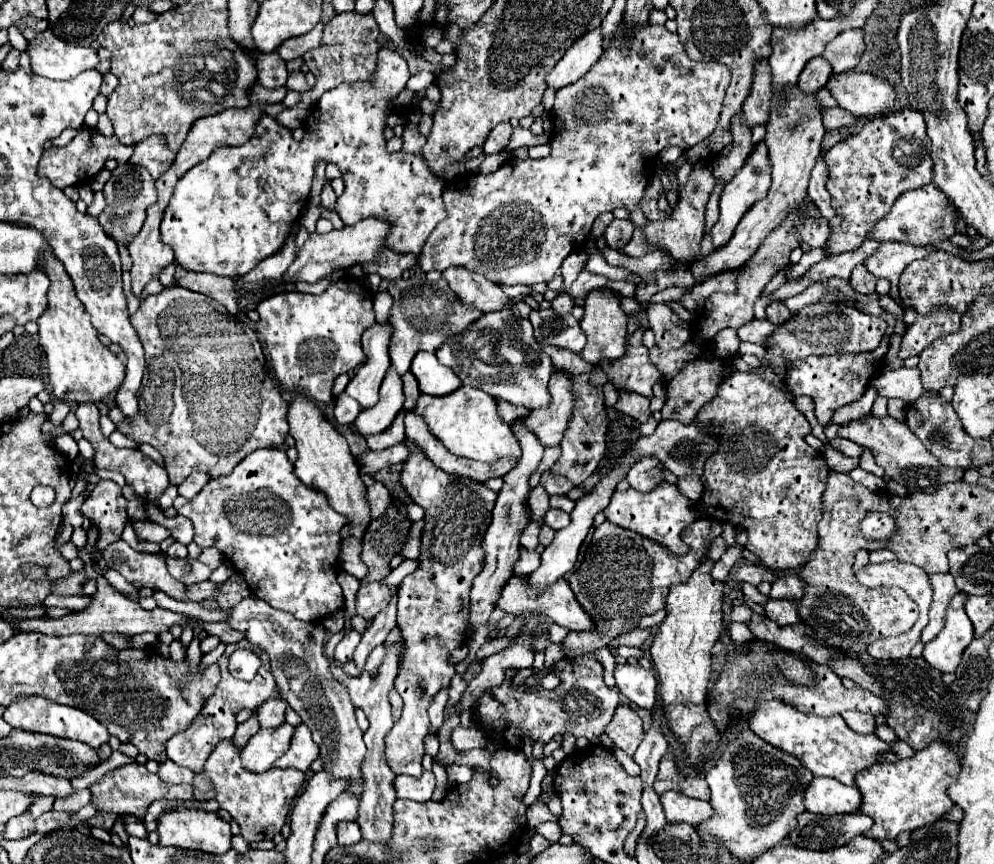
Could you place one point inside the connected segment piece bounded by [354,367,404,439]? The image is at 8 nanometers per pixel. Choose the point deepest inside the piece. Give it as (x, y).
(376, 419)

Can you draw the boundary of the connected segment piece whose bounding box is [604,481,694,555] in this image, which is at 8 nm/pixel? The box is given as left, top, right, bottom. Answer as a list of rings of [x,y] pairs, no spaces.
[[[664,481],[662,485],[658,485],[658,489],[654,489],[650,493],[638,493],[636,489],[616,491],[610,499],[610,505],[604,509],[604,515],[606,515],[606,519],[610,519],[612,523],[616,523],[624,529],[636,531],[640,535],[646,535],[652,541],[666,545],[676,555],[684,555],[688,551],[686,545],[682,545],[680,533],[694,521],[694,505],[672,483]]]

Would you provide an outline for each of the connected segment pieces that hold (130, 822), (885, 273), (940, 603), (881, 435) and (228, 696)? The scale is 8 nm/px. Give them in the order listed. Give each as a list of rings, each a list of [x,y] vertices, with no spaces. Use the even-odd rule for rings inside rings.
[[[124,815],[122,819],[124,819],[126,831],[128,831],[130,835],[136,835],[136,837],[140,837],[140,839],[146,839],[146,837],[148,837],[148,831],[146,831],[146,827],[144,827],[144,823],[142,823],[142,819],[140,819],[140,817]]]
[[[882,243],[882,247],[870,257],[870,261],[866,261],[866,269],[876,275],[876,277],[884,277],[891,283],[889,296],[894,299],[897,304],[904,309],[899,295],[898,277],[904,271],[904,267],[916,259],[924,259],[926,255],[934,253],[936,247],[928,245],[928,247],[910,247],[910,243]]]
[[[950,573],[930,575],[930,583],[934,587],[934,599],[932,599],[932,605],[930,605],[930,623],[926,625],[926,629],[922,631],[922,637],[920,637],[922,643],[932,641],[940,633],[940,629],[946,623],[944,615],[946,615],[948,603],[958,593],[958,589],[954,587],[954,577]]]
[[[872,417],[846,423],[840,431],[840,437],[850,439],[862,447],[868,447],[876,457],[876,463],[886,471],[886,477],[904,485],[908,493],[934,493],[940,485],[960,481],[964,477],[964,469],[952,469],[942,465],[930,451],[926,451],[924,443],[906,427],[904,421],[896,421],[892,417]]]
[[[246,639],[240,641],[240,643],[236,643],[236,645],[228,645],[226,651],[224,651],[224,655],[218,659],[218,665],[220,665],[220,669],[222,669],[222,681],[218,683],[214,695],[210,697],[210,701],[204,703],[204,707],[202,707],[200,715],[194,719],[194,723],[192,723],[186,731],[176,733],[176,735],[174,735],[172,739],[168,739],[168,743],[166,743],[166,755],[168,755],[174,763],[178,763],[178,765],[182,765],[182,767],[188,767],[188,769],[192,769],[194,773],[200,773],[200,771],[202,771],[204,761],[208,759],[210,751],[214,751],[214,747],[216,747],[222,739],[228,739],[228,737],[234,735],[234,731],[236,731],[236,721],[234,721],[234,717],[236,717],[236,713],[238,713],[240,709],[256,709],[256,707],[260,707],[266,699],[280,695],[280,693],[278,693],[278,687],[276,687],[276,681],[274,681],[274,677],[272,677],[272,673],[270,673],[268,655],[266,655],[262,649],[254,649]],[[240,647],[254,651],[254,653],[260,657],[260,661],[262,661],[262,665],[260,665],[260,669],[258,669],[258,673],[256,673],[256,677],[254,677],[252,681],[236,681],[234,677],[230,677],[230,673],[228,673],[228,669],[226,669],[226,667],[228,667],[228,655],[230,655],[234,649],[240,649]]]

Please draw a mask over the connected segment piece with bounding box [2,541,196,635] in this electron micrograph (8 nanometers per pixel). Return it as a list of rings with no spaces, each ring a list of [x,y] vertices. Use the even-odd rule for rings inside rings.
[[[71,541],[63,545],[61,554],[67,561],[71,561],[72,558],[82,558],[85,562],[86,577],[96,580],[96,585],[98,585],[98,593],[92,595],[92,603],[84,611],[78,611],[76,615],[70,613],[70,615],[60,617],[60,619],[26,619],[26,621],[14,621],[10,617],[2,617],[2,619],[6,619],[12,625],[20,627],[20,631],[38,631],[38,633],[46,633],[46,635],[74,635],[74,633],[100,635],[104,631],[118,631],[118,633],[126,633],[126,635],[138,635],[138,633],[144,633],[144,631],[162,633],[162,631],[168,631],[172,625],[196,629],[196,619],[190,617],[190,615],[172,613],[172,611],[160,609],[160,607],[156,607],[152,611],[144,611],[138,603],[128,601],[122,593],[118,593],[116,589],[112,589],[108,585],[108,581],[93,569],[90,555],[83,551],[78,551]]]

